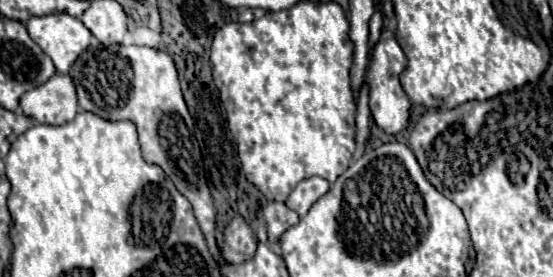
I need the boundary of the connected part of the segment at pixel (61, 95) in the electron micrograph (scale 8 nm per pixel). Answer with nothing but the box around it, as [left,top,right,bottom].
[20,73,78,125]

